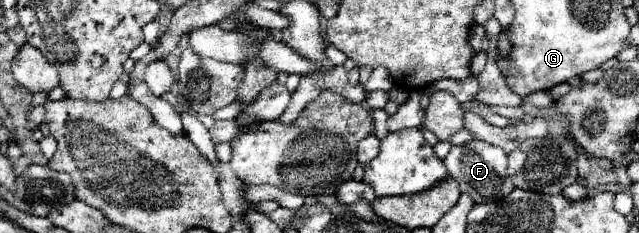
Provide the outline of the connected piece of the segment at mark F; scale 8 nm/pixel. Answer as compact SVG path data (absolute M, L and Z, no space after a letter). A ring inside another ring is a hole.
M478 139L468 141L464 145L454 145L444 159L446 169L458 181L460 191L468 193L474 199L474 203L494 203L512 193L514 183L510 183L510 177L506 173L506 165L508 165L506 161L508 155L500 147Z

